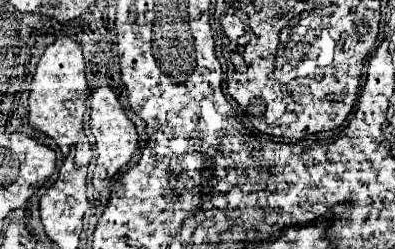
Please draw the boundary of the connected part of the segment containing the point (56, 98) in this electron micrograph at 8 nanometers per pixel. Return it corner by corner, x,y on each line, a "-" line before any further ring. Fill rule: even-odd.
59,36
43,52
35,76
31,80
29,124
49,134
57,142
61,152
67,156
71,144
87,142
85,128
83,128
85,100
87,100
87,80
85,80
85,60
83,60
81,46
69,36

